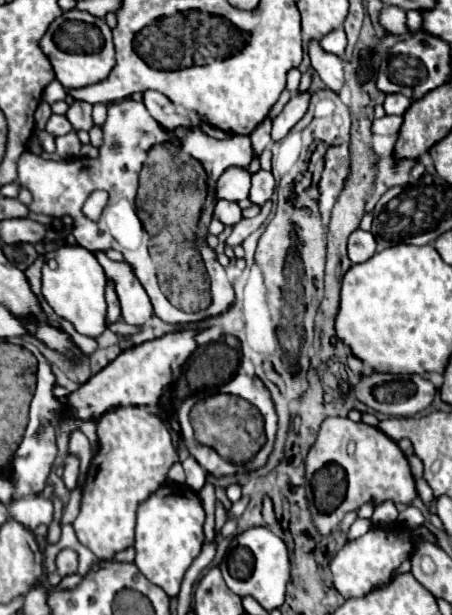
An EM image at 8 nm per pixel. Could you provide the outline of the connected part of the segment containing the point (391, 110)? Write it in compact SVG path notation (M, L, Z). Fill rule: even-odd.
M390 94L384 100L386 114L404 114L408 110L408 106L410 106L410 100L402 94Z

